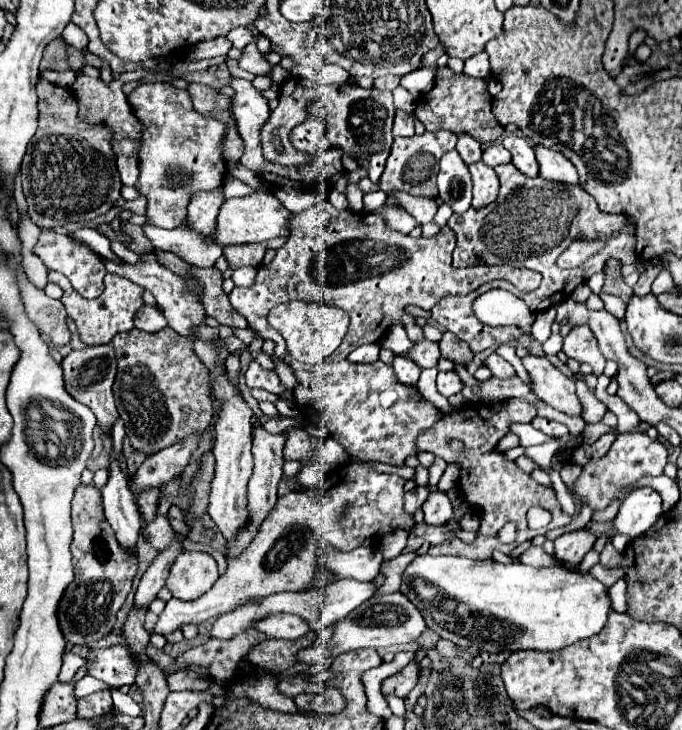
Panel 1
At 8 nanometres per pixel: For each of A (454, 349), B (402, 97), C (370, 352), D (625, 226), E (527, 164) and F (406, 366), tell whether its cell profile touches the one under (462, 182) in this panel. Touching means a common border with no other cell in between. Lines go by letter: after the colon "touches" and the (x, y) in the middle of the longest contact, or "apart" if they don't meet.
A: apart
B: apart
C: apart
D: touches (462, 212)
E: apart
F: apart

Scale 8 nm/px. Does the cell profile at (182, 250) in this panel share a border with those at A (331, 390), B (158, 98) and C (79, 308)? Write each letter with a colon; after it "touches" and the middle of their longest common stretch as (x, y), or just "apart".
A: apart
B: touches (166, 228)
C: apart

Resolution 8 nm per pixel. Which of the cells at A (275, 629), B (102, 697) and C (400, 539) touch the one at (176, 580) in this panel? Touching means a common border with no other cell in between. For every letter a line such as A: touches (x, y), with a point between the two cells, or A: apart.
A: apart
B: apart
C: apart

